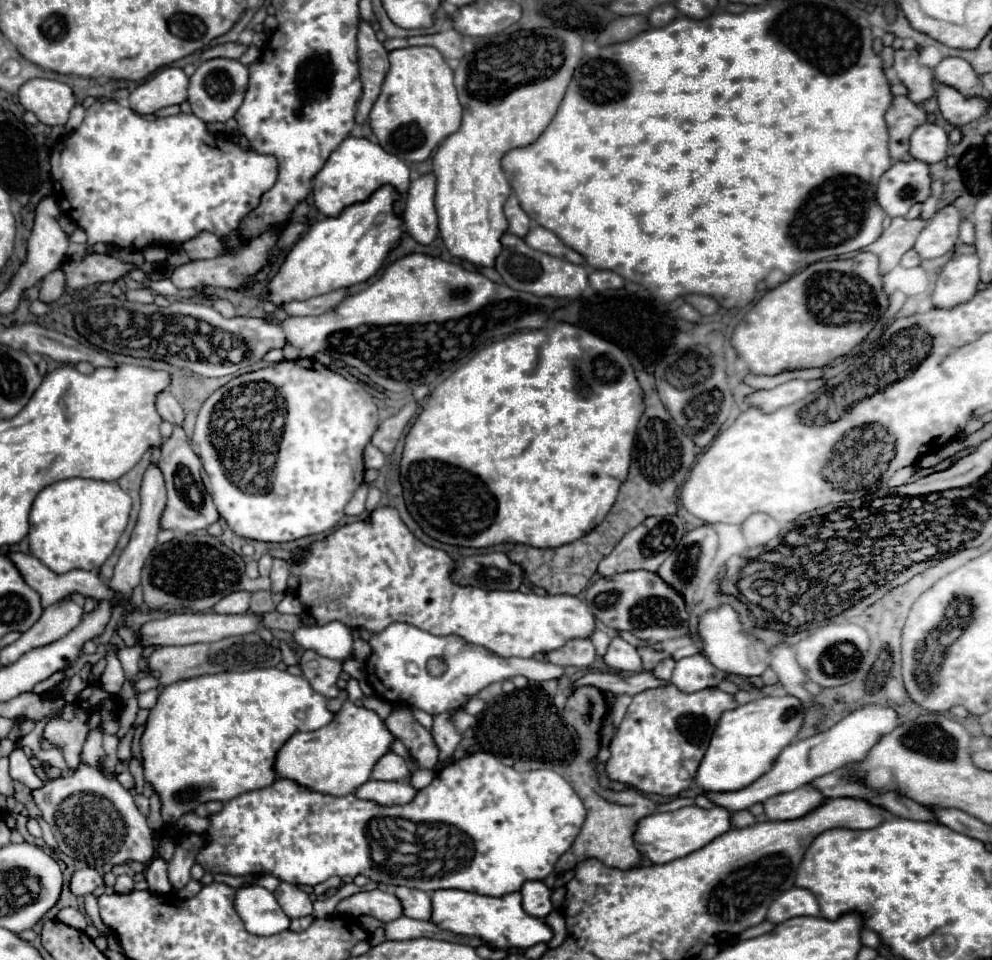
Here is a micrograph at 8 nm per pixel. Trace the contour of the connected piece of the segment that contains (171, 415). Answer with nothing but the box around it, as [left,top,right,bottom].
[155,391,183,425]

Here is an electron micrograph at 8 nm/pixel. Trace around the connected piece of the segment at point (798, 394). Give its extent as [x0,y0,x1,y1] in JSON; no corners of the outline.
[747,379,825,413]

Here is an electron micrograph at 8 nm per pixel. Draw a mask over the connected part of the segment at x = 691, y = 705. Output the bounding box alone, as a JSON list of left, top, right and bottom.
[609,685,737,797]

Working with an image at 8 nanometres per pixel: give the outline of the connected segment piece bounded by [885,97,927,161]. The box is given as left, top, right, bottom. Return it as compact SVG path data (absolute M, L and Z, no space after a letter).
M895 97L891 107L885 113L885 121L889 127L889 153L891 159L903 159L909 151L909 137L915 127L925 123L923 107L911 103L907 97Z

